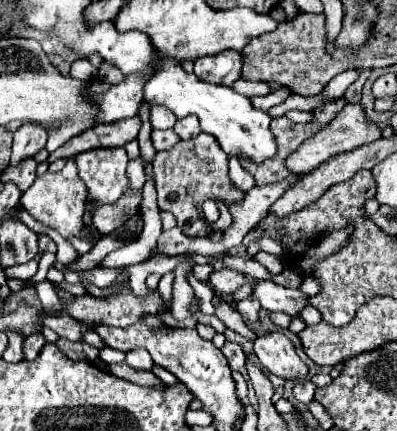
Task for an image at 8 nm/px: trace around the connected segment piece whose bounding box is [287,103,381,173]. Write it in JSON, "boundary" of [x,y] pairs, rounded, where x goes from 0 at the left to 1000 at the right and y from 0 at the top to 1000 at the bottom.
{"boundary":[[[879,239],[819,299],[809,299],[793,318],[773,323],[738,360],[728,360],[723,369],[723,387],[743,401],[773,401],[783,397],[788,387],[798,387],[804,378],[814,378],[819,369],[829,369],[834,360],[849,360],[849,355],[864,355],[864,350],[884,350],[884,346],[899,346],[919,332],[935,332],[935,327],[950,327],[960,318],[960,299],[924,271],[919,253],[909,239]]]}

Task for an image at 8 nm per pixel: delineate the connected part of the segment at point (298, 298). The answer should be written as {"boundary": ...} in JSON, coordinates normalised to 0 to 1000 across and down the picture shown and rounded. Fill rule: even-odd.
{"boundary":[[[642,652],[637,661],[637,689],[657,703],[662,717],[678,722],[718,722],[728,731],[758,726],[758,717],[773,708],[773,684],[763,684],[748,671],[708,666],[688,652]]]}

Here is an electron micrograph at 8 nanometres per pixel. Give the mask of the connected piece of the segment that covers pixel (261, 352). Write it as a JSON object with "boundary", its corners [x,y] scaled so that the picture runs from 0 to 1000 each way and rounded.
{"boundary":[[[708,768],[647,782],[637,814],[657,847],[688,870],[738,884],[758,884],[773,870],[773,847],[753,833],[738,796]]]}

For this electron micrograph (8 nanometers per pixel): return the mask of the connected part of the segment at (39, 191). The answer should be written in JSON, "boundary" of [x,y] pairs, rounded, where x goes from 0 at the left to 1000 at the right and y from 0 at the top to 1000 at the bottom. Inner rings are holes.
{"boundary":[[[174,369],[169,383],[159,387],[159,397],[149,397],[149,401],[118,397],[118,401],[98,406],[88,415],[88,425],[53,452],[53,476],[63,480],[63,490],[73,490],[73,499],[83,508],[139,531],[159,555],[179,559],[179,555],[199,550],[204,536],[214,531],[214,522],[209,522],[214,457],[219,457],[219,434],[199,415],[184,369]]]}

